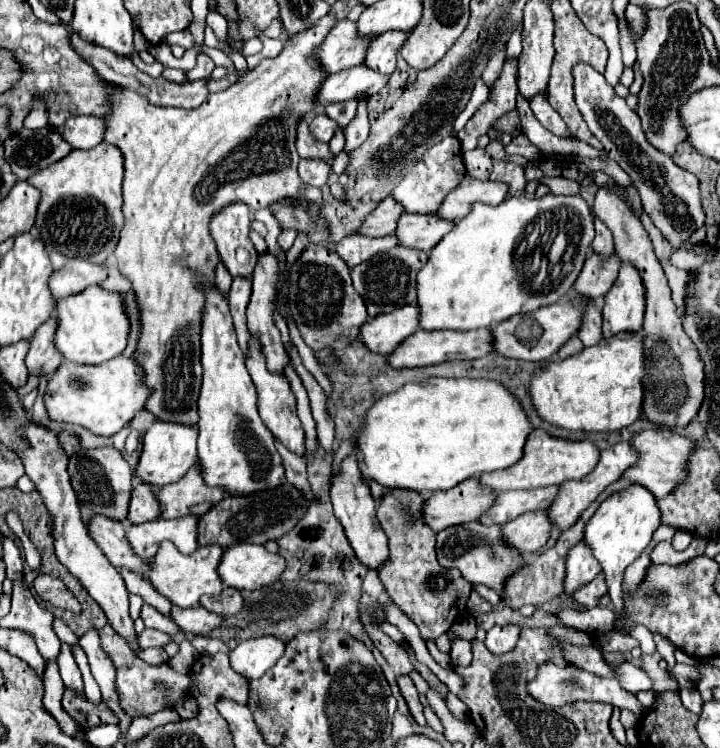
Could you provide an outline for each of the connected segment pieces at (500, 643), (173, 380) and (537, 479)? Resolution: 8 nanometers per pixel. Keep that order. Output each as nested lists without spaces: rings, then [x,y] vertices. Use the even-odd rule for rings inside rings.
[[[493,626],[493,628],[487,632],[485,646],[487,646],[489,652],[493,652],[493,654],[511,652],[511,650],[515,648],[515,644],[517,644],[519,632],[521,632],[519,626]]]
[[[329,14],[307,32],[299,32],[293,40],[285,42],[283,52],[277,58],[261,60],[253,70],[247,70],[235,84],[223,92],[209,94],[207,100],[195,110],[183,108],[159,108],[133,90],[111,86],[109,108],[111,116],[105,118],[105,142],[117,146],[123,154],[125,178],[123,178],[123,214],[125,226],[121,230],[119,244],[115,248],[119,272],[131,282],[141,320],[141,334],[133,360],[141,364],[145,372],[145,384],[153,390],[145,410],[155,418],[177,424],[197,426],[197,396],[201,386],[201,314],[205,294],[195,288],[199,274],[215,278],[215,266],[219,254],[209,236],[209,220],[221,208],[233,202],[245,202],[253,210],[261,210],[279,202],[281,198],[301,194],[305,200],[321,204],[321,190],[301,182],[297,174],[297,150],[295,128],[301,116],[309,116],[313,110],[313,96],[319,84],[325,80],[321,66],[309,58],[309,54],[323,42],[327,32],[337,20]]]
[[[533,430],[525,442],[523,458],[517,464],[499,472],[481,474],[479,482],[491,488],[493,492],[529,490],[529,488],[543,488],[543,486],[553,486],[553,484],[561,486],[567,480],[583,480],[593,470],[597,460],[599,460],[599,450],[589,440],[571,442],[571,440],[553,438],[545,430]]]

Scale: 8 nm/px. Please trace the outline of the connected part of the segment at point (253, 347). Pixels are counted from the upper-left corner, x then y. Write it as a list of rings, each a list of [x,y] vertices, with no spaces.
[[[251,334],[249,338],[249,354],[247,354],[247,370],[257,386],[257,394],[259,394],[259,414],[263,424],[273,432],[273,436],[287,446],[291,452],[303,456],[305,454],[305,432],[301,426],[301,420],[297,416],[297,408],[295,408],[295,394],[291,392],[291,384],[287,380],[285,374],[277,374],[277,372],[269,372],[265,366],[265,356],[261,352],[261,344],[259,338]]]

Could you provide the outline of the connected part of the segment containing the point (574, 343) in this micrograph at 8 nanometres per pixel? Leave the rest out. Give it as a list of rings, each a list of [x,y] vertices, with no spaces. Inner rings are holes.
[[[573,336],[573,338],[569,338],[567,344],[557,352],[557,358],[569,358],[569,356],[581,352],[581,350],[583,350],[583,342],[581,342],[577,336]]]

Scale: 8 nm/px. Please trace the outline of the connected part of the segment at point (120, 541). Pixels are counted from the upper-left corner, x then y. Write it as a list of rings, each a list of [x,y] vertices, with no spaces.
[[[93,516],[87,524],[87,530],[113,566],[123,566],[147,576],[149,562],[133,554],[129,542],[125,540],[125,528],[119,520],[109,520],[107,516]]]

